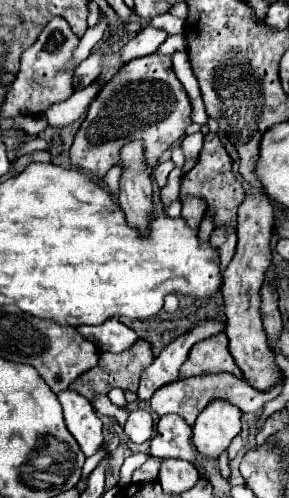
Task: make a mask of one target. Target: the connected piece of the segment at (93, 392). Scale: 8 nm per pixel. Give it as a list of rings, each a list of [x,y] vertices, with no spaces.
[[[138,339],[122,353],[102,353],[98,365],[72,381],[70,387],[86,395],[90,401],[94,401],[98,395],[108,395],[108,391],[114,387],[134,393],[142,371],[152,363],[152,359],[150,343]]]

